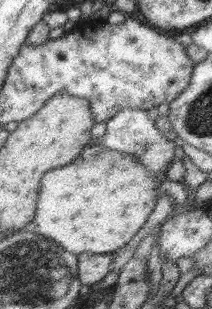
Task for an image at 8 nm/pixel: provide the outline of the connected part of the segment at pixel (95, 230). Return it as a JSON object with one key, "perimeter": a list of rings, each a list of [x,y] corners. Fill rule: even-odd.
{"perimeter":[[[86,145],[80,154],[68,165],[49,169],[40,178],[40,189],[36,202],[36,213],[30,223],[23,228],[37,235],[56,241],[64,251],[73,254],[112,254],[115,249],[122,248],[138,230],[152,211],[158,194],[158,183],[152,171],[140,165],[130,155],[102,147],[102,145]]]}

